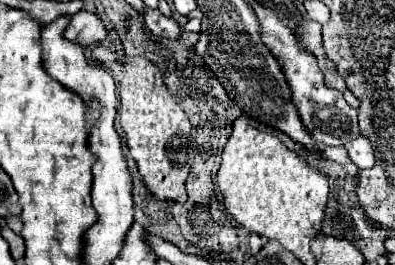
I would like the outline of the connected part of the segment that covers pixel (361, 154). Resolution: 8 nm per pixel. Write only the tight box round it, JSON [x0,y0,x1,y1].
[346,135,374,169]

